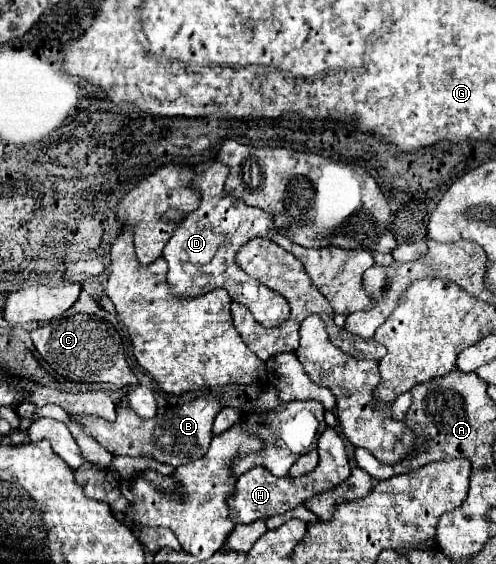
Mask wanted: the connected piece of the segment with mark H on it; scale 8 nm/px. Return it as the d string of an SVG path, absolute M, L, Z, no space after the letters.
M326 428L320 434L318 454L320 454L320 462L318 462L316 470L302 476L302 478L276 478L264 466L256 466L256 468L248 470L246 474L242 474L236 482L236 494L230 498L232 522L234 524L248 524L254 520L266 520L270 516L284 514L284 512L294 510L296 506L304 504L306 500L310 500L326 490L332 490L336 484L340 484L348 478L350 466L348 466L346 446L334 428Z

